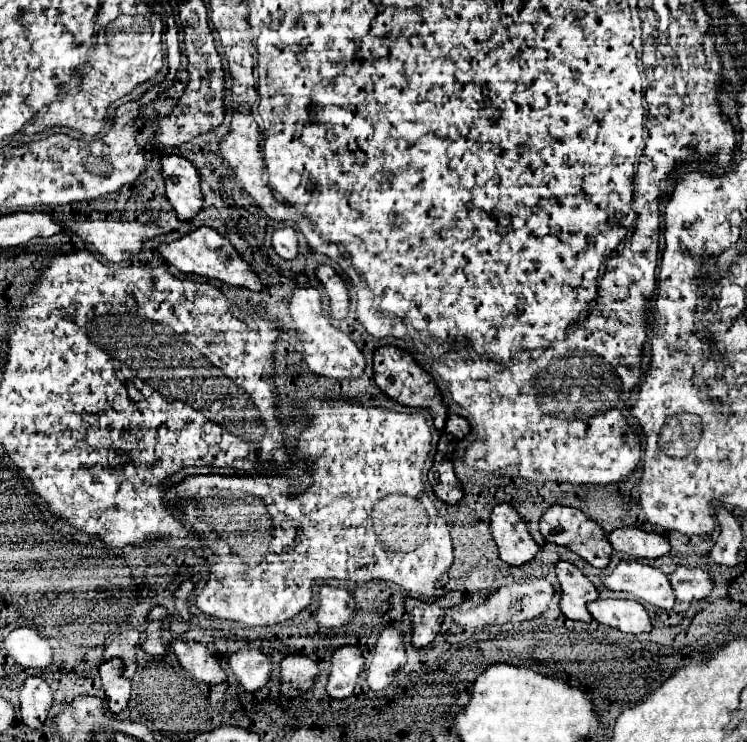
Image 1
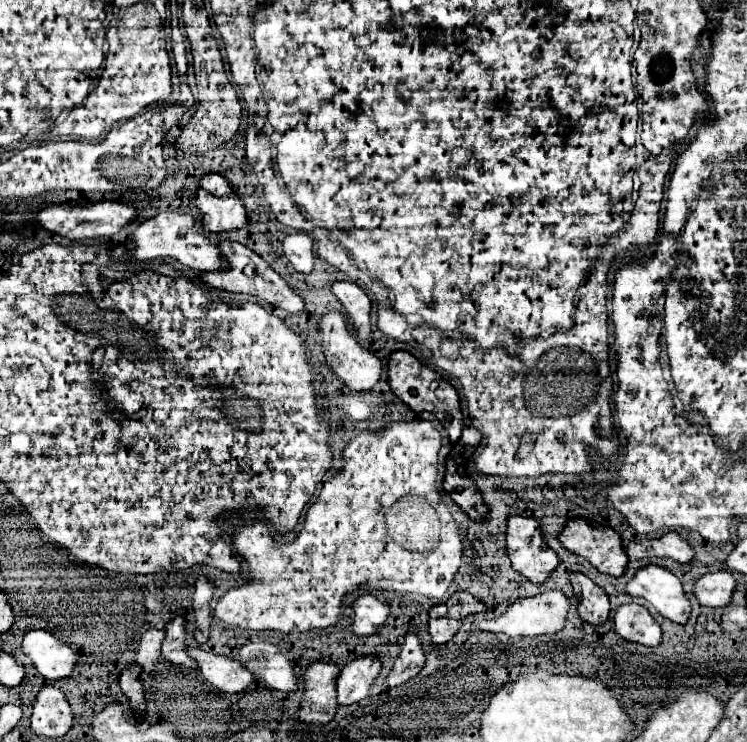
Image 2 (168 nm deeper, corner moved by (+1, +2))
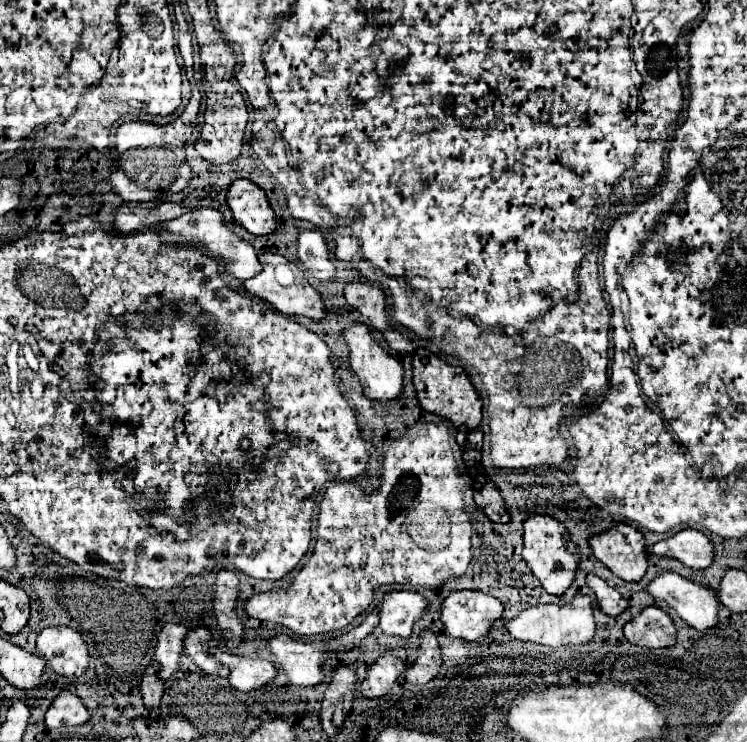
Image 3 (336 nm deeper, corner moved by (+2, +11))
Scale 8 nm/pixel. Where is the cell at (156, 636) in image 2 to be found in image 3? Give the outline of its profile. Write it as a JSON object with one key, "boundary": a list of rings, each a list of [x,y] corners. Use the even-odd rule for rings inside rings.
{"boundary":[[[166,624],[156,642],[156,662],[162,666],[158,676],[167,680],[180,670],[180,654],[184,652],[184,638],[188,628],[182,624]]]}

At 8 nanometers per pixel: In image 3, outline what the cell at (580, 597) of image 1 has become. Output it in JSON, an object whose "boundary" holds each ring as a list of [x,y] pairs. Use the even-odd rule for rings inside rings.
{"boundary":[[[588,574],[586,582],[588,582],[588,586],[594,590],[596,600],[598,600],[598,604],[600,604],[600,610],[606,612],[608,616],[618,616],[618,614],[622,614],[622,612],[630,606],[630,602],[624,600],[624,598],[620,596],[620,592],[618,592],[616,588],[610,588],[602,578],[598,578],[598,576],[594,576],[594,574]]]}

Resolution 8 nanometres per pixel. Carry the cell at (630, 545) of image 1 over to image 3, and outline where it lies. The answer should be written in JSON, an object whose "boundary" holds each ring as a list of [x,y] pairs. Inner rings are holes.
{"boundary":[[[682,530],[668,540],[662,540],[648,548],[658,556],[668,556],[680,560],[684,566],[694,570],[706,570],[714,562],[712,540],[698,530]]]}

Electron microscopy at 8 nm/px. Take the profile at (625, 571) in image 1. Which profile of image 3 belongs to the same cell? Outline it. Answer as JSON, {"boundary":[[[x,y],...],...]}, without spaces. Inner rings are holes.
{"boundary":[[[662,572],[650,584],[648,592],[664,600],[678,616],[696,630],[710,630],[718,626],[718,594],[702,584],[690,582],[674,572]]]}

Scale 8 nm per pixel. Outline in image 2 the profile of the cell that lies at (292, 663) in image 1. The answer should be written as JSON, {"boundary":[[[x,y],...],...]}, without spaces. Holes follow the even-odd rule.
{"boundary":[[[313,661],[303,671],[303,699],[299,707],[301,721],[311,723],[327,723],[333,719],[337,701],[335,701],[335,681],[337,673],[341,671],[335,663]]]}

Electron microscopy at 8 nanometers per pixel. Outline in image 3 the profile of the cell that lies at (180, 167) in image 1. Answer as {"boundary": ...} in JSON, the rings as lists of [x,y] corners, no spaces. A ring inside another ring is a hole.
{"boundary":[[[236,180],[228,190],[228,206],[234,214],[236,224],[242,224],[248,232],[256,236],[274,234],[278,228],[278,218],[264,194],[250,180]]]}

